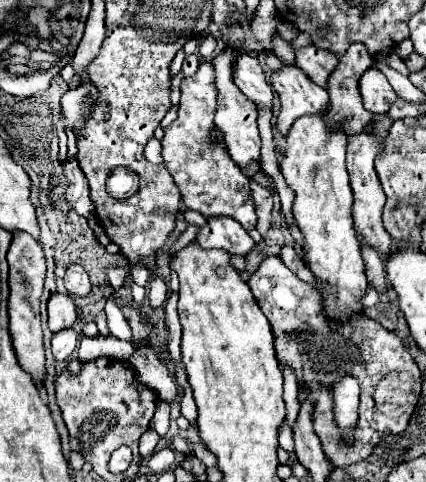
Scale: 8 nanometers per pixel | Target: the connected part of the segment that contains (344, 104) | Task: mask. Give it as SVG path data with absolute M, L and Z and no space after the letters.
M362 42L352 44L348 48L348 52L340 58L336 70L328 78L328 94L330 94L328 124L330 126L342 126L342 130L346 134L356 134L356 132L362 132L364 126L372 120L372 114L364 108L362 98L360 98L360 90L358 90L358 80L364 74L364 70L372 66L372 62L374 60L372 60L372 56L368 54L368 48L364 48Z

